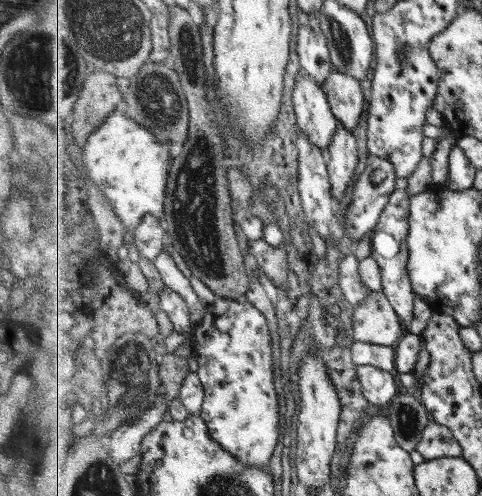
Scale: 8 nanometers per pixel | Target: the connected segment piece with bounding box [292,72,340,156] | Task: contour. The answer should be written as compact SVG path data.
M307 72L298 74L295 90L292 94L292 101L294 102L298 125L301 127L302 132L328 156L328 146L331 144L331 139L340 122L332 111L328 94L324 90L324 87Z

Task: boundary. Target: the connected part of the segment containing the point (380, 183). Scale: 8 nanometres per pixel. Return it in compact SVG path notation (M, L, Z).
M377 156L372 158L372 163L367 166L367 170L360 174L359 178L355 181L352 186L349 205L344 213L340 211L340 215L344 218L346 231L352 236L353 241L357 242L363 236L371 234L377 226L383 210L389 204L390 194L395 190L397 179L399 178L397 178L391 160L385 160Z

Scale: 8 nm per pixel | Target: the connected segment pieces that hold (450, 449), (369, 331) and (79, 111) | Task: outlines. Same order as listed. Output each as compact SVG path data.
M432 419L417 450L424 454L427 461L443 457L462 457L463 454L463 447L459 445L452 431Z
M369 291L365 300L354 308L354 339L376 345L394 347L405 335L401 319L383 292Z
M92 69L85 79L71 118L76 150L84 148L89 135L104 123L104 118L115 112L120 100L124 100L124 96L117 84L117 76Z

